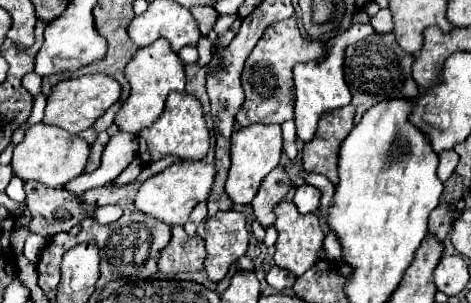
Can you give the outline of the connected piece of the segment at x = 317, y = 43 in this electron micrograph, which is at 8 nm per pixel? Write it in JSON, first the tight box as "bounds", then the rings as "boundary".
{"bounds":[236,18,326,126],"boundary":[[[288,18],[268,26],[250,52],[246,66],[242,70],[242,88],[246,92],[246,100],[236,116],[240,126],[250,124],[282,124],[284,120],[294,118],[294,86],[292,86],[292,70],[300,62],[320,60],[326,56],[326,42],[322,40],[306,40],[300,36],[296,26],[296,18]]]}

